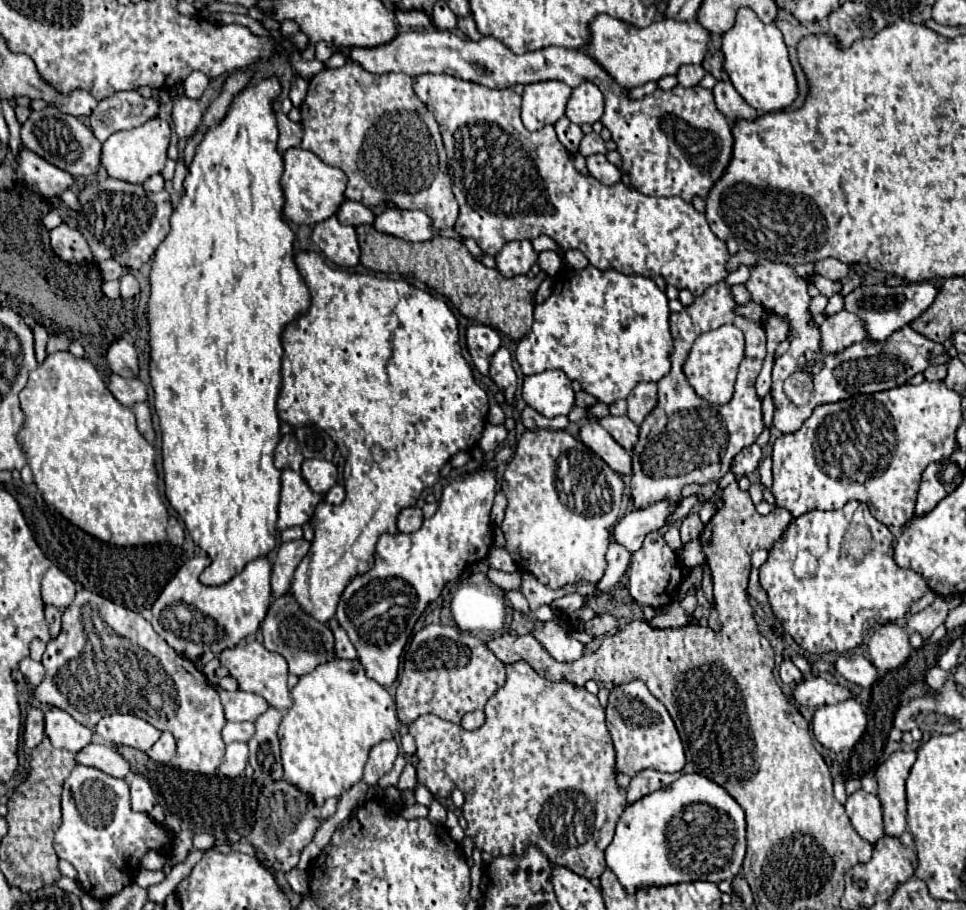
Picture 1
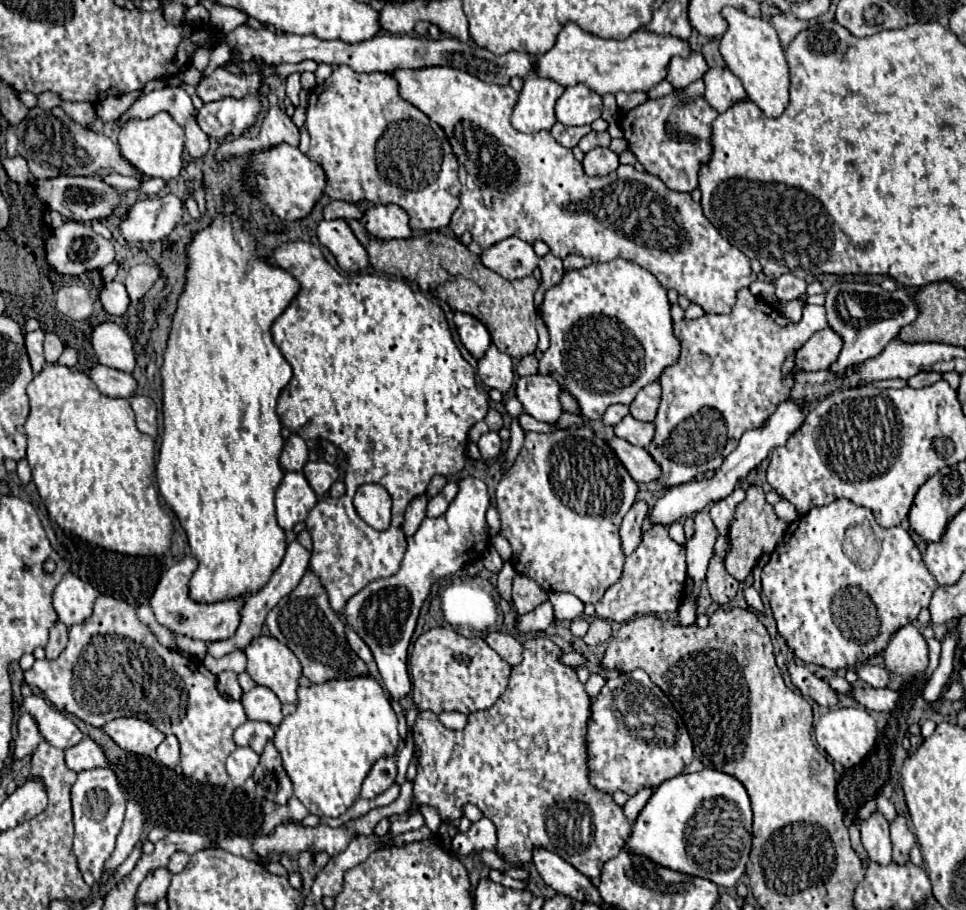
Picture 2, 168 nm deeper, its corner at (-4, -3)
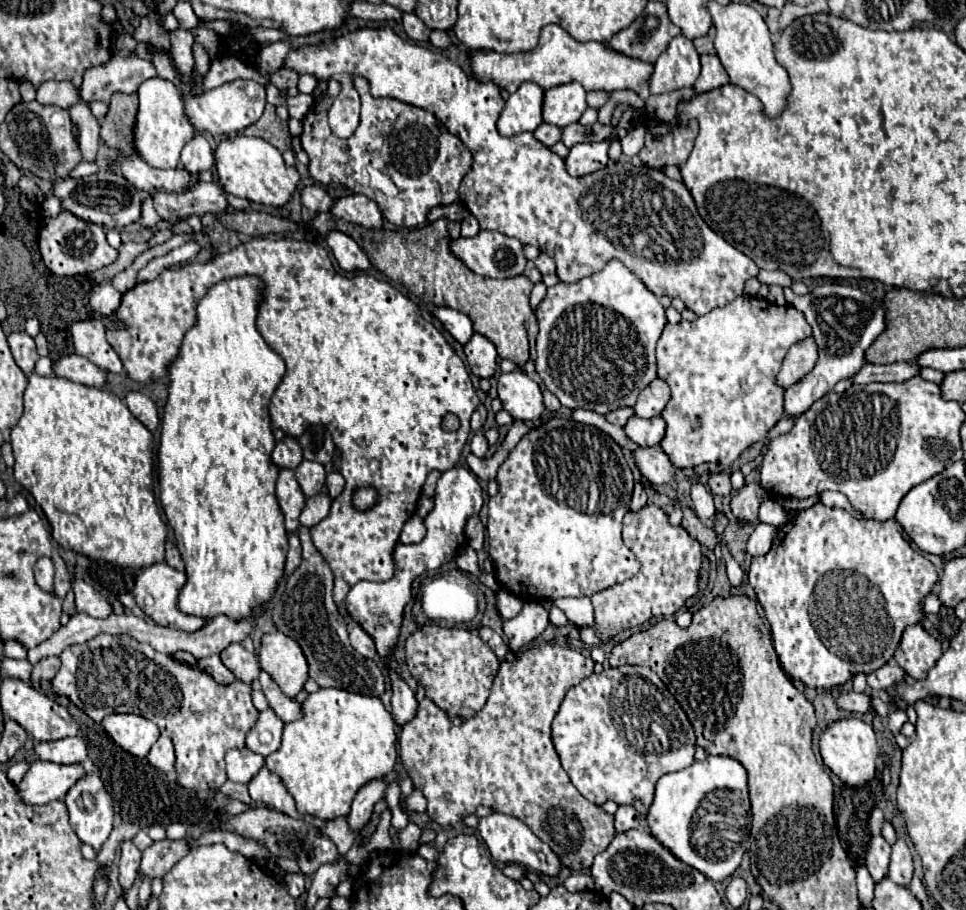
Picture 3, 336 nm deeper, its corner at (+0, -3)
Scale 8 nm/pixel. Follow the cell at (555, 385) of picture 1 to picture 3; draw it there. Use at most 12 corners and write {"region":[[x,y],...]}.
{"region":[[502,373],[498,397],[514,419],[536,421],[546,409],[526,373]]}

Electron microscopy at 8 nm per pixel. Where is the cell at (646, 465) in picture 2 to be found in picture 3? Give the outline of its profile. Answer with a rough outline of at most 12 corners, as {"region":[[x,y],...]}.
{"region":[[660,445],[638,447],[632,459],[654,487],[672,481]]}

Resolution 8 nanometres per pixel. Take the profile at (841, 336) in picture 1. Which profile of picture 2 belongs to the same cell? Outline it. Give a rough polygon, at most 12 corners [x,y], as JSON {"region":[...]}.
{"region":[[814,333],[794,357],[798,371],[822,371],[836,361],[840,337]]}

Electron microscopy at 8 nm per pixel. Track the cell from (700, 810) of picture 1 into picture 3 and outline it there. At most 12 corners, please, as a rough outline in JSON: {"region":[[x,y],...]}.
{"region":[[708,755],[658,779],[646,823],[720,883],[750,829],[746,769]]}

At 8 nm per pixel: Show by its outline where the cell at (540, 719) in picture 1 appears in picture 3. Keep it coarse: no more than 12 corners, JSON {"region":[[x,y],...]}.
{"region":[[552,643],[500,665],[460,727],[426,697],[400,759],[446,827],[484,805],[572,871],[616,837],[552,745],[594,661]]}

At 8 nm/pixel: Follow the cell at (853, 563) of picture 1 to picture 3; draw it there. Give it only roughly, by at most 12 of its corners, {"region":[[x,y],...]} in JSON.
{"region":[[812,505],[748,581],[818,689],[886,665],[938,573],[894,519]]}

